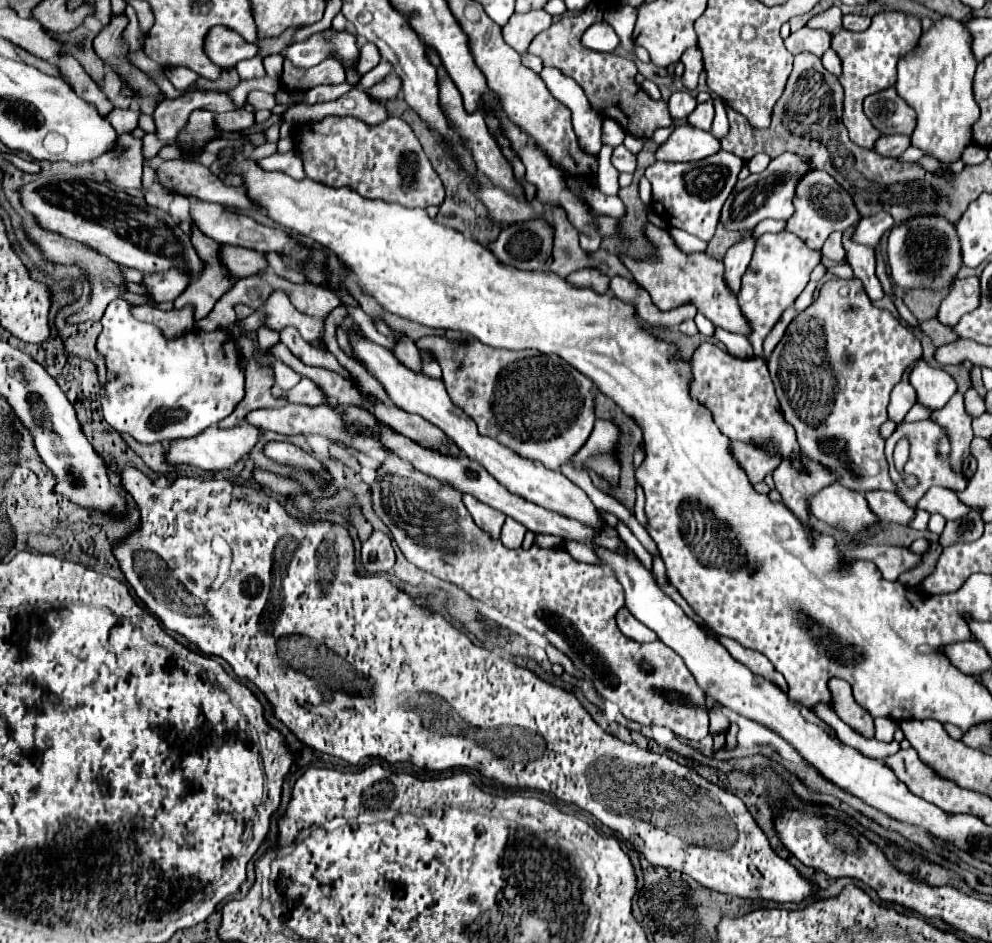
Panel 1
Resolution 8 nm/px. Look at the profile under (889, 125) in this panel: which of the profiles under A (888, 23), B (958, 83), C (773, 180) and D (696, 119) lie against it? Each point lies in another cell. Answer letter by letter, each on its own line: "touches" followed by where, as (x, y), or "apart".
A: touches (865, 112)
B: touches (910, 106)
C: apart
D: apart

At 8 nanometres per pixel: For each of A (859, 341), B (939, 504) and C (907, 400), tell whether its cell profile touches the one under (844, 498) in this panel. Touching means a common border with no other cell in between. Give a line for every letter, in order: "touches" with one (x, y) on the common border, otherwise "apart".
A: touches (850, 488)
B: apart
C: apart

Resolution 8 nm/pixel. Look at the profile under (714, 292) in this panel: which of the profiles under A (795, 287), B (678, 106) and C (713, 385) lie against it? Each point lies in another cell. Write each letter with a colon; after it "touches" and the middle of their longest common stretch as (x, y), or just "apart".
A: touches (744, 314)
B: apart
C: apart

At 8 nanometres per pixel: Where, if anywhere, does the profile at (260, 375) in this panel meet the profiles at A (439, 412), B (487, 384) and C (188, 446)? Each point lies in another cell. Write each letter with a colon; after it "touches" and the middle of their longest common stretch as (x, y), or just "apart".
A: apart
B: apart
C: touches (231, 426)

